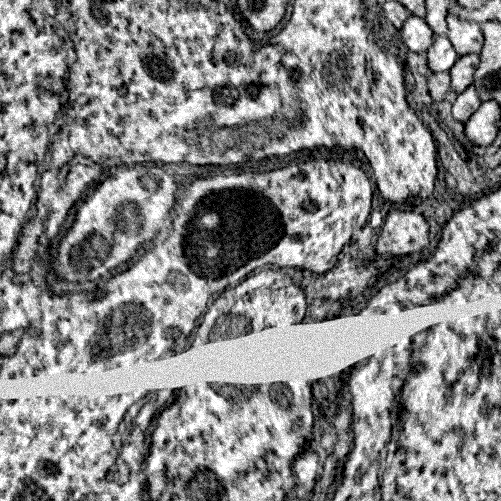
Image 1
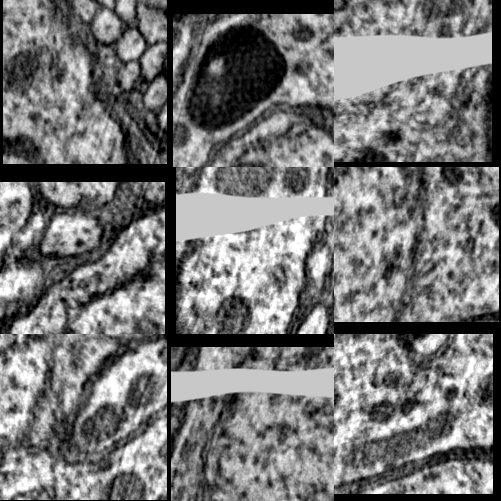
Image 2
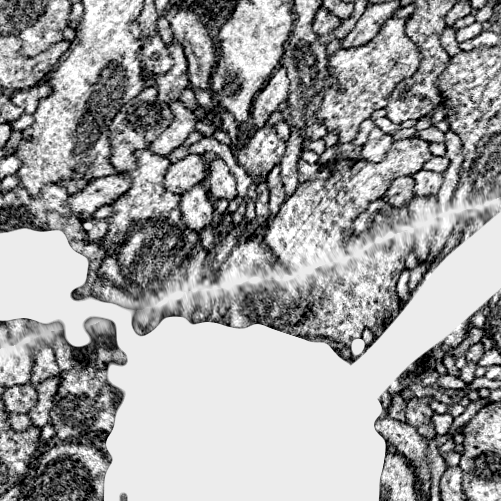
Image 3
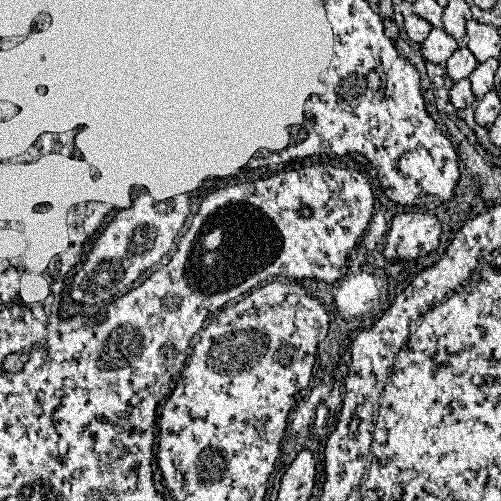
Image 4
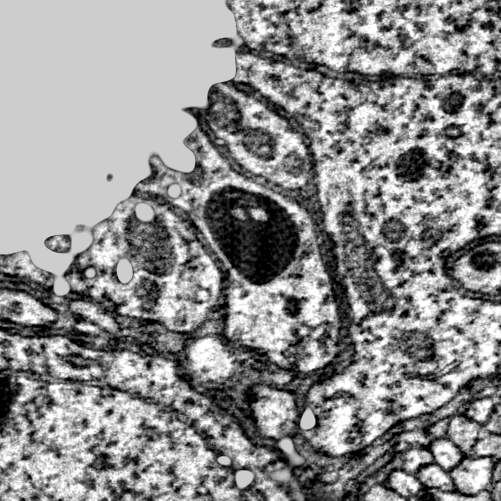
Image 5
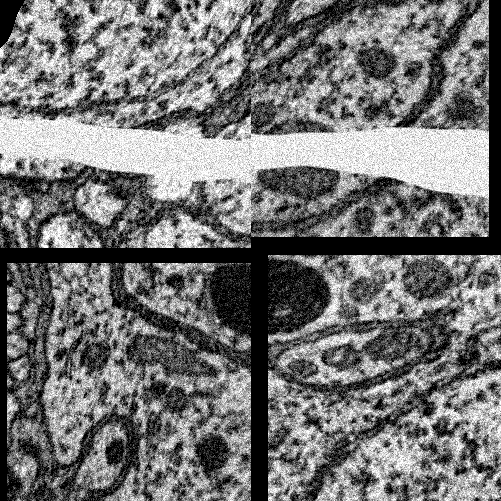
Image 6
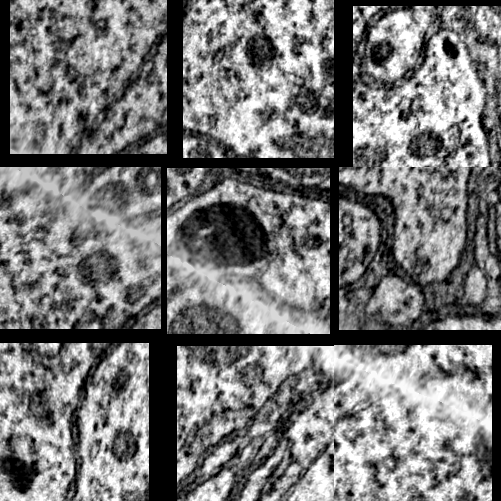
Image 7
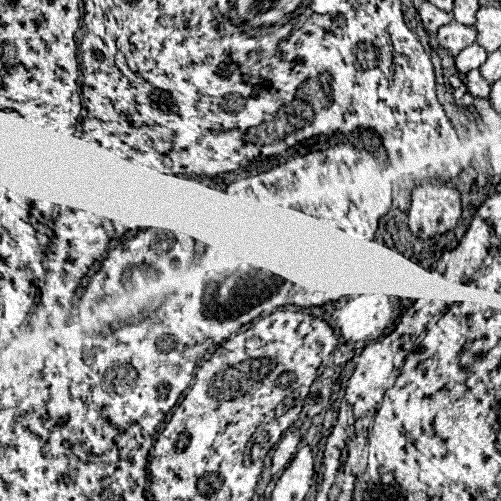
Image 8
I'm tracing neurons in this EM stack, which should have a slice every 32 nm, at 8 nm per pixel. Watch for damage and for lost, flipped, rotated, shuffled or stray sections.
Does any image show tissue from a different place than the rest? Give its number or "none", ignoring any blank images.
3

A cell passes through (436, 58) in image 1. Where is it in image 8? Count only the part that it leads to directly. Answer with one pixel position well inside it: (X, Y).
(473, 57)

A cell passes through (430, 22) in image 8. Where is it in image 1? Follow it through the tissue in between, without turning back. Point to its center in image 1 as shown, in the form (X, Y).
(394, 12)

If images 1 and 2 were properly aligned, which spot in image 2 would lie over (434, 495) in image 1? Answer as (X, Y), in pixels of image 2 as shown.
(255, 484)

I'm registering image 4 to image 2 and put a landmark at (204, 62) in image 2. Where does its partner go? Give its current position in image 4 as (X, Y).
(199, 231)

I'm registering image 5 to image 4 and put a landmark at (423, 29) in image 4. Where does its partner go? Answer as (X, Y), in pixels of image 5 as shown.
(479, 413)

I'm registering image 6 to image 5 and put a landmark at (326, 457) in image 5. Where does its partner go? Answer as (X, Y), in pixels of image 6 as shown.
(44, 217)

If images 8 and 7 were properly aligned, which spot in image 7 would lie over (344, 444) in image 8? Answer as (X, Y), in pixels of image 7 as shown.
(269, 482)

